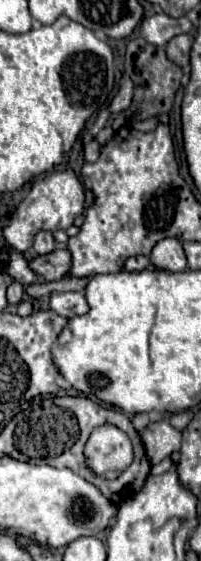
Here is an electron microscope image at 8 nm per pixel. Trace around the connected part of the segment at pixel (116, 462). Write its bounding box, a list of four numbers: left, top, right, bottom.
[85,424,133,478]

